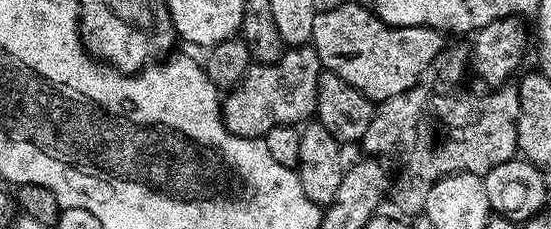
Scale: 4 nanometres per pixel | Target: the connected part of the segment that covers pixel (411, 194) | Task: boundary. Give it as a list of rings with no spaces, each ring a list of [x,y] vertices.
[[[446,47],[433,62],[432,71],[437,72],[438,84],[428,88],[428,83],[422,82],[403,94],[395,94],[395,98],[380,101],[371,126],[367,126],[367,134],[359,141],[370,157],[397,160],[401,169],[395,172],[391,197],[405,212],[420,213],[435,182],[454,172],[463,172],[463,154],[469,154],[469,166],[485,173],[487,166],[494,168],[495,162],[502,164],[518,155],[519,94],[516,87],[497,86],[485,90],[482,96],[453,92],[465,72],[467,76],[470,60],[468,47]]]

